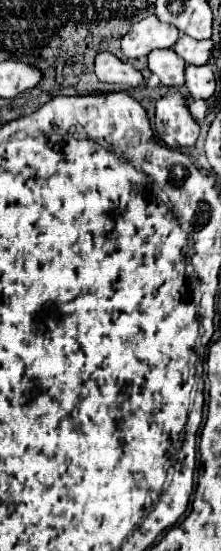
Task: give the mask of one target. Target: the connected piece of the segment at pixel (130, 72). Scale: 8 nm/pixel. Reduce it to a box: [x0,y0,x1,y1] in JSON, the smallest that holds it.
[96,53,142,87]

